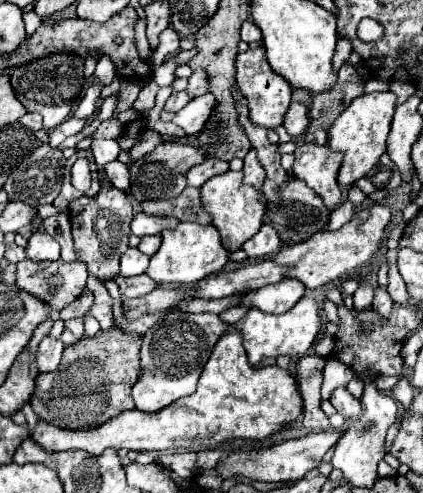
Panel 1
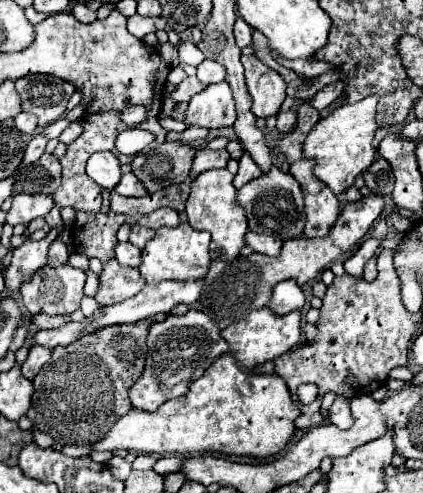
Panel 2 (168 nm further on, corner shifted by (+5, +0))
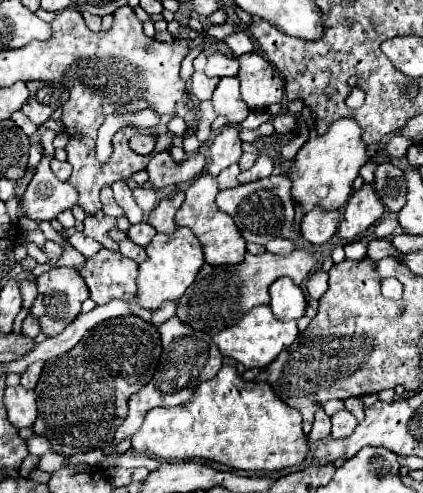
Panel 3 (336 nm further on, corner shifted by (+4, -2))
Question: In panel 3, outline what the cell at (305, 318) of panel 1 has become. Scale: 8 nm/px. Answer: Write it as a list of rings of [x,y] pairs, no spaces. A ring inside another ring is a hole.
[[[259,305],[259,307],[253,307],[251,311],[247,311],[247,315],[235,323],[233,327],[227,327],[225,331],[217,333],[213,339],[215,339],[215,345],[219,347],[219,351],[225,355],[225,357],[231,357],[235,361],[239,361],[241,365],[245,365],[245,369],[251,369],[251,367],[267,367],[285,347],[289,347],[295,337],[297,337],[297,323],[295,321],[279,321],[273,317],[271,313],[271,307],[269,305]]]

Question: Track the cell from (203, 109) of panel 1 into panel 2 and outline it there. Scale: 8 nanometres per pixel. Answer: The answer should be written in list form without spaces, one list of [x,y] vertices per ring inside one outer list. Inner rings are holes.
[[[222,81],[220,85],[208,85],[206,91],[194,95],[184,115],[186,125],[204,129],[232,127],[234,121],[236,121],[236,109],[232,89],[226,81]]]

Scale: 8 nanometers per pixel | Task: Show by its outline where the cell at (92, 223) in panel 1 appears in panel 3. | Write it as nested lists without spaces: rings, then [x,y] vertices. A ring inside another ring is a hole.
[[[87,217],[87,219],[85,219],[85,231],[83,231],[83,235],[101,241],[105,249],[117,251],[119,245],[117,245],[111,237],[107,237],[107,231],[113,229],[113,227],[115,227],[115,219],[113,219],[113,217],[101,217],[101,219],[97,219],[97,217]]]

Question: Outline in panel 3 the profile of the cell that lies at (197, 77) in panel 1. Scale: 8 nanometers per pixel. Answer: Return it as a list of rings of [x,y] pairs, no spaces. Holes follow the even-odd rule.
[[[221,51],[217,53],[211,53],[209,59],[207,59],[207,67],[205,67],[205,73],[209,77],[225,77],[225,75],[237,75],[239,71],[239,63],[235,57],[229,57],[229,55],[223,55]]]

